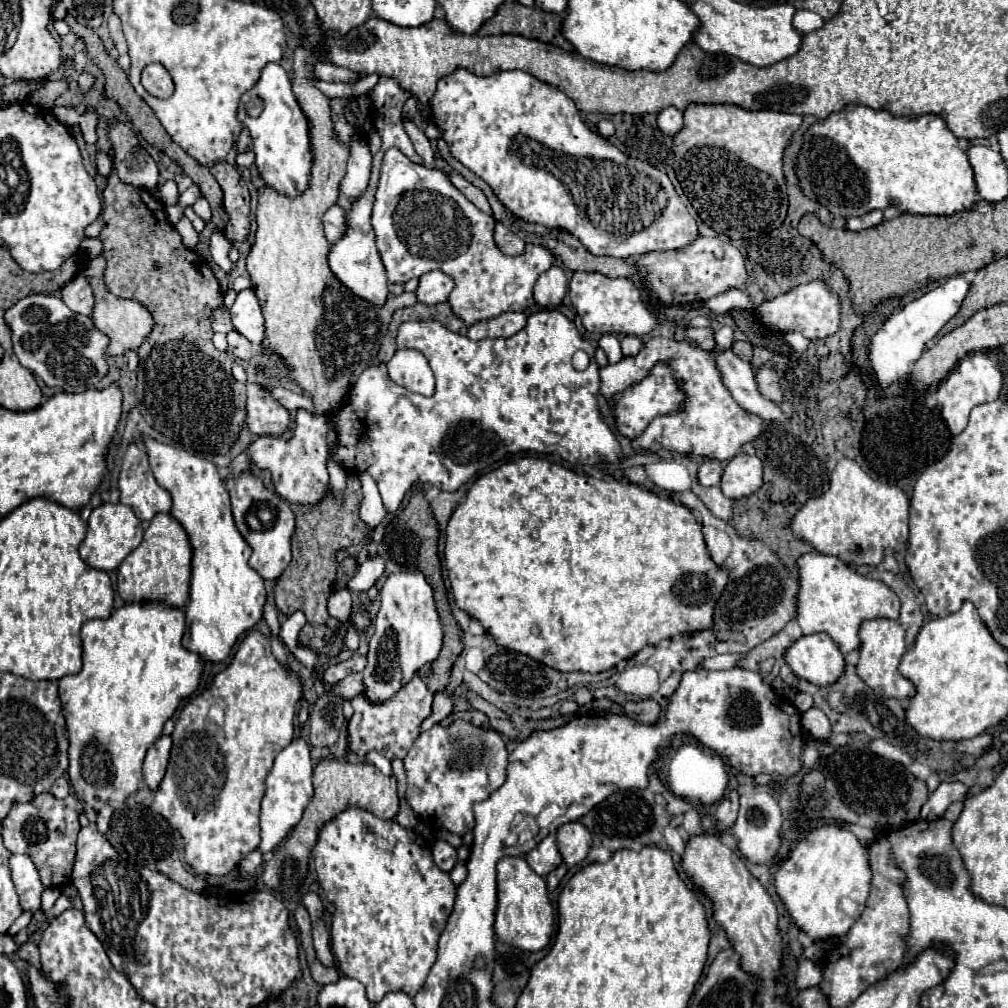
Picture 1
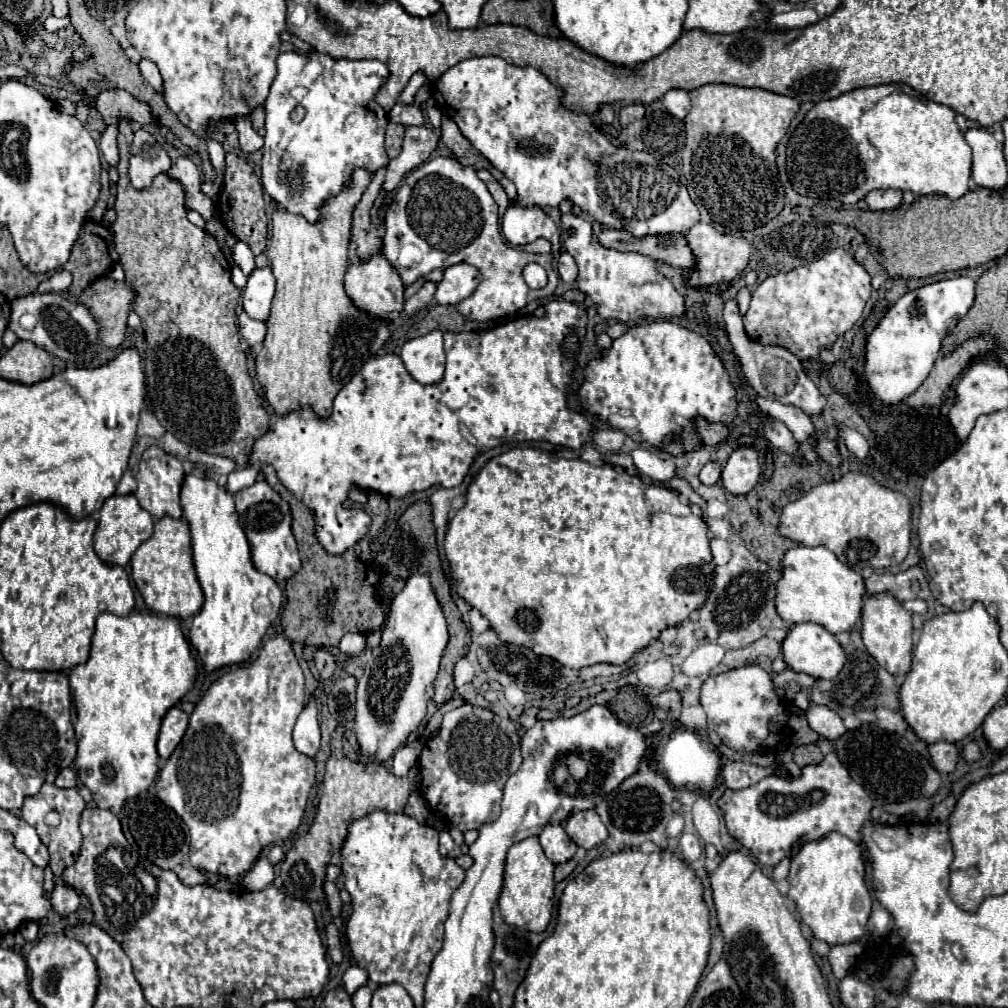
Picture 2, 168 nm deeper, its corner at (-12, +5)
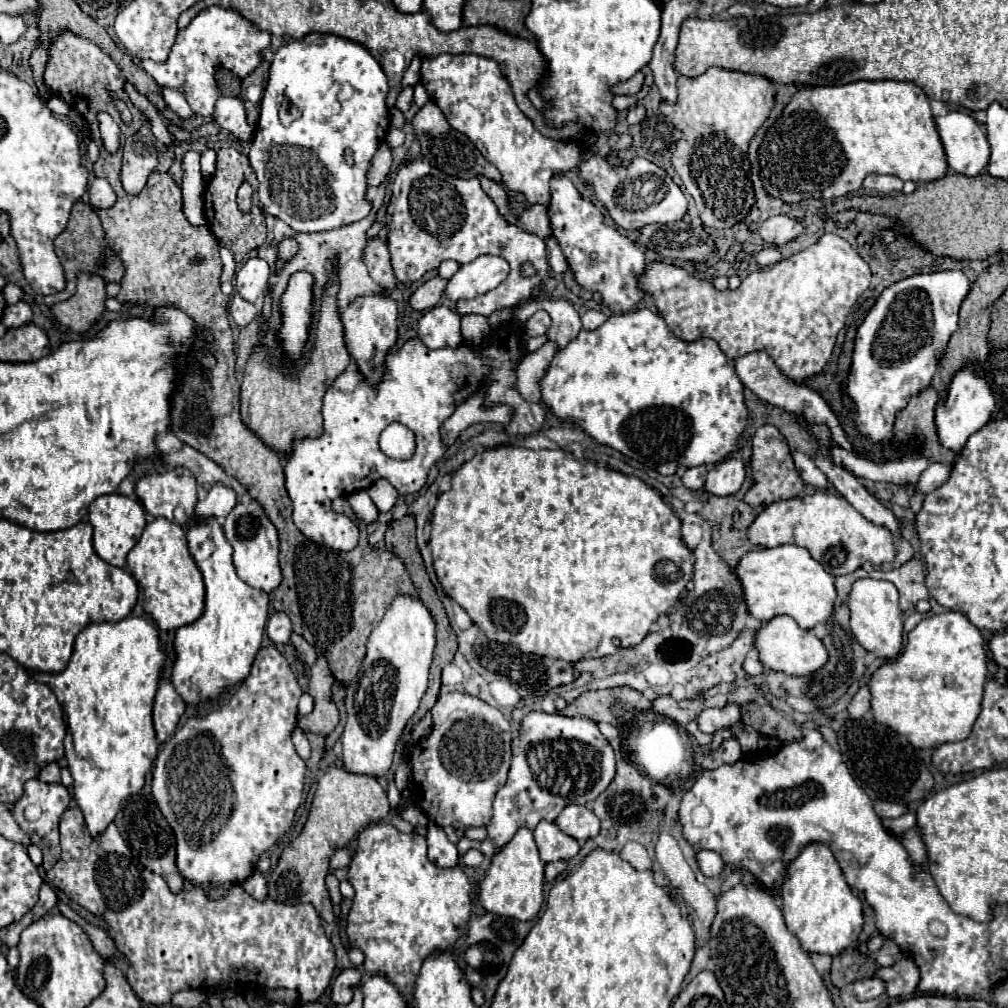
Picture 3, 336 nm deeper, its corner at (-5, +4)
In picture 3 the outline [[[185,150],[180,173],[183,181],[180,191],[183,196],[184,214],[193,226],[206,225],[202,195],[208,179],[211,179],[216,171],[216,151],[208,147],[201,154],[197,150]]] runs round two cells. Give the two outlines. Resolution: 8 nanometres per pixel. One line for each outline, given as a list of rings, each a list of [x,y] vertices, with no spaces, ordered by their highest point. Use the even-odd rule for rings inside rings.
[[[208,148],[200,154],[200,169],[203,179],[207,182],[216,171],[216,151]]]
[[[185,148],[183,160],[181,160],[182,184],[180,191],[183,196],[183,210],[193,226],[206,225],[204,212],[204,188],[207,182],[203,179],[200,169],[200,154],[197,150]]]

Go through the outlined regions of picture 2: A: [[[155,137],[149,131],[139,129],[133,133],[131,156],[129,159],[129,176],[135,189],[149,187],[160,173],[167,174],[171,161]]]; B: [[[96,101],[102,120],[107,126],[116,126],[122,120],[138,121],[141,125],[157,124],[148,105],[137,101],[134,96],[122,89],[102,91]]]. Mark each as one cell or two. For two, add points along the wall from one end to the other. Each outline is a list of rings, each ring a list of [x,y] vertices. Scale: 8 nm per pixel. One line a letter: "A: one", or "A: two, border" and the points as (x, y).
A: one
B: one

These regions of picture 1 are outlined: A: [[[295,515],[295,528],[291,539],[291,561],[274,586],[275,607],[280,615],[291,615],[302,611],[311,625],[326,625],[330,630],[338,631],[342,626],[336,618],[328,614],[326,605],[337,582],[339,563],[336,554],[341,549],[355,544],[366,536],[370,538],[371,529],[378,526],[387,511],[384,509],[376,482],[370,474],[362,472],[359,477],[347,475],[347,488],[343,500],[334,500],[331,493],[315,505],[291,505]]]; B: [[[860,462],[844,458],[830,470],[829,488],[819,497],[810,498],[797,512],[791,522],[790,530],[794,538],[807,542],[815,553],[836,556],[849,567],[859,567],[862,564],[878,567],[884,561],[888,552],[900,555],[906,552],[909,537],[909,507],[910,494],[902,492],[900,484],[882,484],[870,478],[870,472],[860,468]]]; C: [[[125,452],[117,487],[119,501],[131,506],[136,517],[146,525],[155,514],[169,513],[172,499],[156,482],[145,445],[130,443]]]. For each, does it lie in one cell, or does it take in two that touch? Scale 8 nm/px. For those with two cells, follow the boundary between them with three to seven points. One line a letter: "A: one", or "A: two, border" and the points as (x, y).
A: two, border (358, 478), (362, 493), (358, 515), (370, 529)
B: one
C: one

